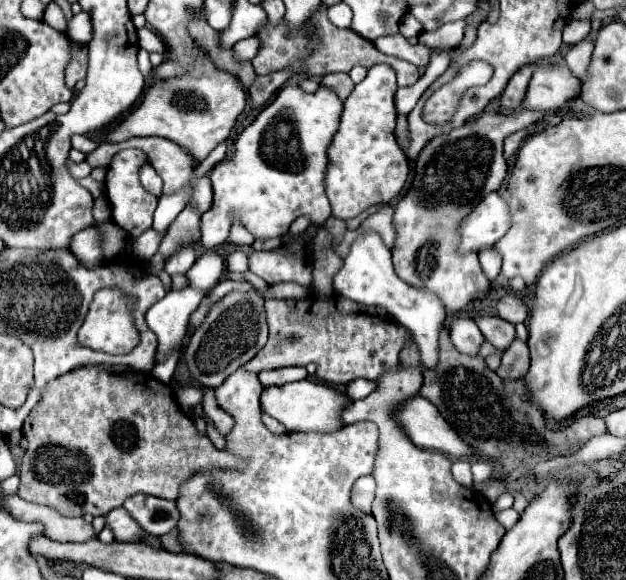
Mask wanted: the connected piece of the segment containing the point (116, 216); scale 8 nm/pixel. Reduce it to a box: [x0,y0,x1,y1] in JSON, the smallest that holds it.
[104,149,158,237]

